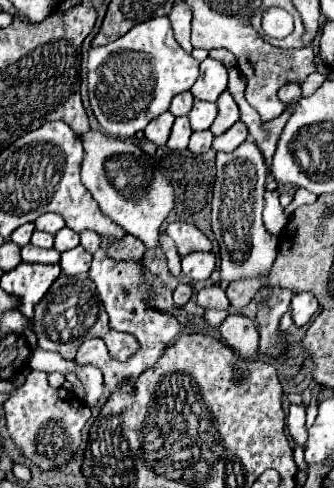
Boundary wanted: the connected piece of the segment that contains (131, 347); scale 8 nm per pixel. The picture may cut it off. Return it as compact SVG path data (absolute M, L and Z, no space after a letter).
M61 274L47 290L43 300L35 306L33 320L35 320L33 330L37 334L39 348L59 352L65 360L73 360L79 344L83 344L83 340L89 340L89 338L103 338L109 354L119 362L127 362L139 350L139 342L131 334L117 332L109 326L107 312L103 308L95 282L87 274L81 274L81 276Z

